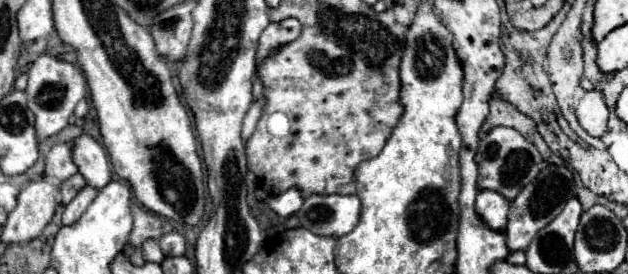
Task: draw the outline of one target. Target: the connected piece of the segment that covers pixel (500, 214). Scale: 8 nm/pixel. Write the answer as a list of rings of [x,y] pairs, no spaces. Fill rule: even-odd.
[[[481,190],[477,194],[475,210],[482,223],[492,231],[504,231],[506,229],[506,215],[508,215],[510,203],[499,193],[490,190]]]

